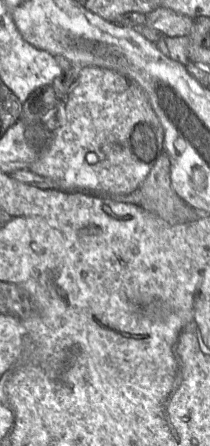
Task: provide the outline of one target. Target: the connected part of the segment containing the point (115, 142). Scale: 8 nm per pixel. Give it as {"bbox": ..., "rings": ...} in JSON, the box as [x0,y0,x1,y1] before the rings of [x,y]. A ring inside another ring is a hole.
{"bbox":[28,66,164,195],"rings":[[[87,66],[80,69],[76,83],[62,104],[62,124],[53,132],[48,149],[28,170],[52,179],[61,191],[125,195],[140,188],[163,152],[164,130],[142,88],[115,71]]]}

